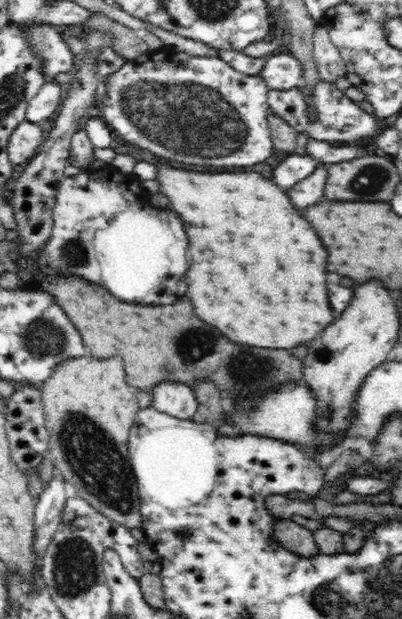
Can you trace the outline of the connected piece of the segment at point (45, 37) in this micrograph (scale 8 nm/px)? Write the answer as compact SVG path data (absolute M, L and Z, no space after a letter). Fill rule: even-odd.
M51 25L30 28L28 37L30 37L36 53L45 62L43 74L48 76L67 74L75 68L76 56L72 54L65 43L66 35L60 35L54 31Z

